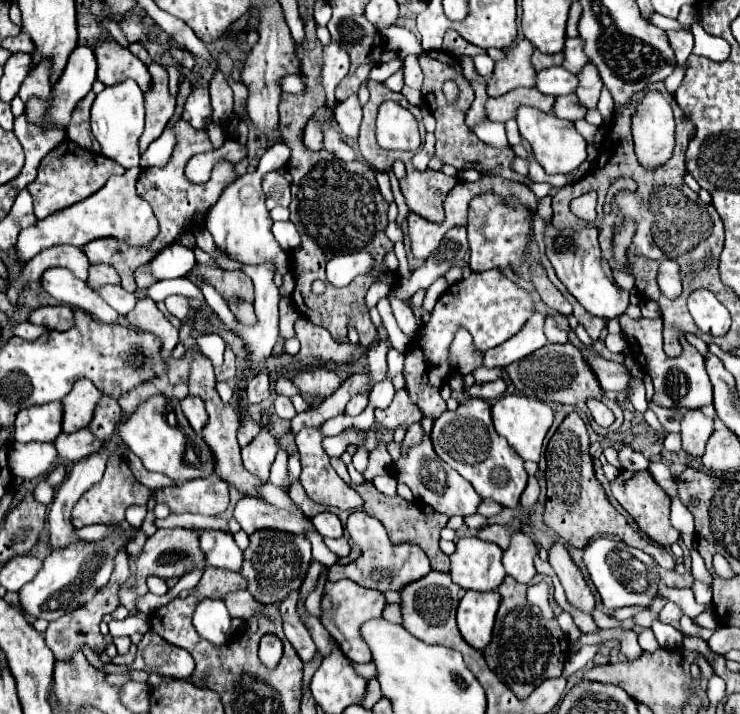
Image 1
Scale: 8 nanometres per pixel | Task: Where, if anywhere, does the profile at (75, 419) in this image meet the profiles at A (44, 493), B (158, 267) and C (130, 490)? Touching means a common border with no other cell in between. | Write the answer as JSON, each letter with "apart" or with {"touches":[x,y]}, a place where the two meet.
{"A":"apart","B":"apart","C":"apart"}

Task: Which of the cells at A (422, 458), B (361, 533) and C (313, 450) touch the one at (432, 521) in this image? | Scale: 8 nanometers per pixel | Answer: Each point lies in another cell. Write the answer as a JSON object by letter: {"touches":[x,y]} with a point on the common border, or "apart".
{"A":{"touches":[441,513]},"B":{"touches":[394,542]},"C":{"touches":[346,482]}}

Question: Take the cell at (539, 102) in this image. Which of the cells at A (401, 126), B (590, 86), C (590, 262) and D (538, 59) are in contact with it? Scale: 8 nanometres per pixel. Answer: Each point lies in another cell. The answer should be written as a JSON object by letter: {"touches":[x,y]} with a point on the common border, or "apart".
{"A":"apart","B":"apart","C":"apart","D":"apart"}

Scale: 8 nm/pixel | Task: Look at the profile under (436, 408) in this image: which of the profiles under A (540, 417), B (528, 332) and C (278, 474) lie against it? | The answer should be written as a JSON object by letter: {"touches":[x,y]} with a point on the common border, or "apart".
{"A":"apart","B":{"touches":[511,335]},"C":"apart"}

